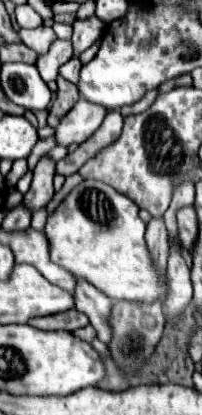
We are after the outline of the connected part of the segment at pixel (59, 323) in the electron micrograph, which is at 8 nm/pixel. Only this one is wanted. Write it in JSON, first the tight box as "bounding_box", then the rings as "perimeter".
{"bounding_box":[28,308,88,332],"perimeter":[[[70,308],[66,312],[32,318],[28,324],[34,326],[34,328],[40,328],[40,330],[68,330],[68,332],[74,332],[74,330],[86,326],[88,318],[82,312],[78,312],[76,308]]]}

